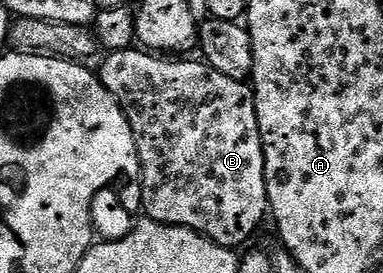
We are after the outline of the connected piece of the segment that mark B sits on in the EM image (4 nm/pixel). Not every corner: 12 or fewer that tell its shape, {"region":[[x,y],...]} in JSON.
{"region":[[105,54],[142,209],[237,250],[270,200],[254,90]]}

